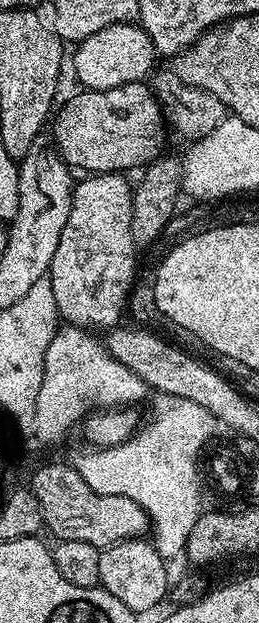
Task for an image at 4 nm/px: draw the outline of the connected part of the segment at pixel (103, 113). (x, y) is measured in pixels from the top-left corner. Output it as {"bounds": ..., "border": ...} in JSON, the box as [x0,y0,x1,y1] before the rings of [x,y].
{"bounds":[52,83,164,174],"border":[[[145,83],[95,92],[78,90],[60,108],[61,104],[52,116],[52,143],[71,169],[83,168],[86,174],[121,173],[124,168],[141,169],[158,159],[163,151],[164,109]]]}

